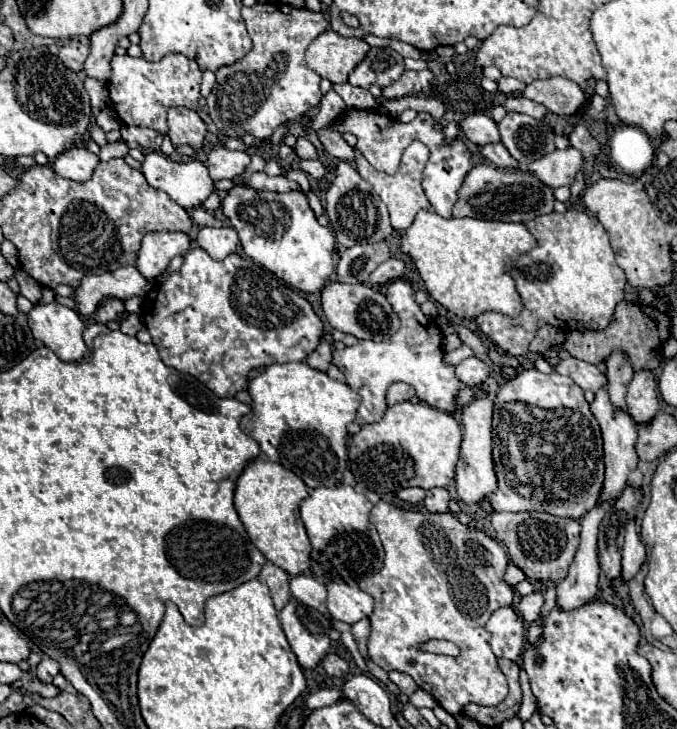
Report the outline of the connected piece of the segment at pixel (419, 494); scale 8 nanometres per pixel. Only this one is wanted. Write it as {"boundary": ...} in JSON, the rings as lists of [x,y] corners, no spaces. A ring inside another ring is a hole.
{"boundary":[[[401,489],[399,493],[399,499],[403,499],[403,501],[407,501],[407,503],[421,503],[423,499],[425,499],[425,491],[423,489]]]}

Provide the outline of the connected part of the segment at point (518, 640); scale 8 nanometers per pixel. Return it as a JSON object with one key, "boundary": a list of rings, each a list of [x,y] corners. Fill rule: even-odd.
{"boundary":[[[513,607],[497,609],[485,623],[485,629],[491,633],[489,643],[495,657],[503,657],[509,661],[521,659],[527,647],[527,623]]]}

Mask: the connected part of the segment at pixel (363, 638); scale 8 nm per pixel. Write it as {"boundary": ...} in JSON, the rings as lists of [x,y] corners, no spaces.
{"boundary":[[[367,617],[367,619],[361,619],[359,623],[355,623],[355,625],[351,627],[351,631],[353,631],[353,637],[355,637],[357,645],[359,645],[361,655],[367,657],[367,639],[369,639],[369,631],[371,631],[369,617]]]}

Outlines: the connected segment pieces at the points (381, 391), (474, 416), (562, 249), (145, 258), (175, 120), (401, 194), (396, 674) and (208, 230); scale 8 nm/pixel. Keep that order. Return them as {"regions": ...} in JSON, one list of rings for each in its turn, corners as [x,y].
{"regions":[[[[391,281],[387,287],[387,299],[391,301],[393,311],[401,317],[401,327],[389,341],[359,341],[353,347],[333,351],[333,363],[339,367],[339,371],[343,371],[347,385],[361,395],[361,405],[355,421],[359,425],[381,421],[387,409],[387,387],[395,381],[403,381],[415,387],[419,401],[441,411],[453,411],[457,393],[461,389],[461,381],[455,377],[455,367],[445,363],[443,359],[443,333],[439,331],[435,321],[421,313],[419,305],[415,303],[413,285],[409,281]]],[[[483,397],[475,399],[471,405],[463,409],[463,443],[461,443],[461,459],[455,471],[455,489],[459,499],[465,505],[475,505],[491,495],[497,487],[497,477],[493,471],[493,437],[491,437],[491,415],[493,415],[493,401]]],[[[569,209],[565,213],[553,211],[549,215],[541,215],[533,221],[527,221],[525,227],[535,235],[539,245],[535,249],[531,249],[529,253],[525,253],[515,265],[517,271],[513,271],[517,291],[523,301],[521,315],[505,317],[505,315],[497,315],[497,313],[483,313],[477,317],[479,329],[503,351],[517,355],[517,357],[529,353],[531,339],[535,337],[537,329],[543,327],[545,323],[553,325],[565,333],[577,331],[577,329],[605,329],[613,319],[615,305],[619,301],[623,301],[623,297],[625,297],[625,283],[627,283],[623,269],[615,263],[615,255],[609,245],[609,235],[595,217],[591,217],[583,211],[575,211],[575,209]]],[[[155,231],[147,233],[141,243],[141,251],[135,267],[147,279],[161,275],[169,261],[177,255],[185,255],[191,247],[191,237],[181,231]]],[[[173,107],[169,109],[169,137],[173,145],[189,145],[193,149],[201,149],[205,135],[207,135],[207,125],[201,121],[197,111],[187,109],[187,107]]],[[[413,141],[413,143],[405,149],[403,159],[401,159],[401,167],[399,167],[399,171],[397,171],[395,175],[387,175],[387,173],[377,171],[375,167],[369,165],[369,161],[367,161],[359,151],[355,151],[355,157],[357,157],[357,159],[355,159],[355,167],[357,167],[359,175],[361,175],[367,183],[373,185],[373,189],[377,191],[377,195],[379,195],[379,197],[383,199],[383,203],[387,205],[389,215],[391,215],[391,227],[393,227],[395,231],[407,229],[407,227],[413,223],[415,215],[417,215],[421,209],[429,209],[429,207],[431,207],[429,201],[427,201],[427,197],[425,197],[425,191],[423,191],[423,187],[421,187],[421,173],[423,173],[423,167],[425,167],[427,159],[429,159],[429,149],[427,149],[423,143]]],[[[391,671],[389,673],[389,679],[407,695],[407,697],[411,697],[413,693],[415,693],[415,689],[417,689],[417,683],[411,679],[411,675],[407,675],[407,673],[401,673],[401,671]]],[[[201,227],[197,235],[197,245],[205,249],[215,261],[221,261],[237,249],[239,237],[233,227]]]]}

